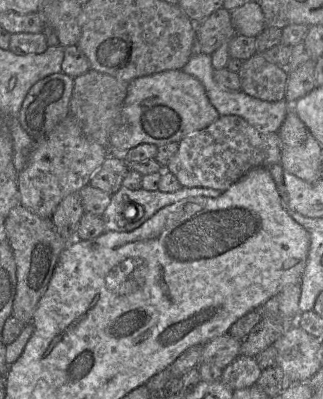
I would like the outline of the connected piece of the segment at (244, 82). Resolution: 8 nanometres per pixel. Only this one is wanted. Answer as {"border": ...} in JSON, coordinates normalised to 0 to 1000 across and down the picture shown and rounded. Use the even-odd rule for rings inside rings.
{"border":[[[789,133],[737,178],[746,228],[780,243],[851,256],[882,248],[892,180]]]}

